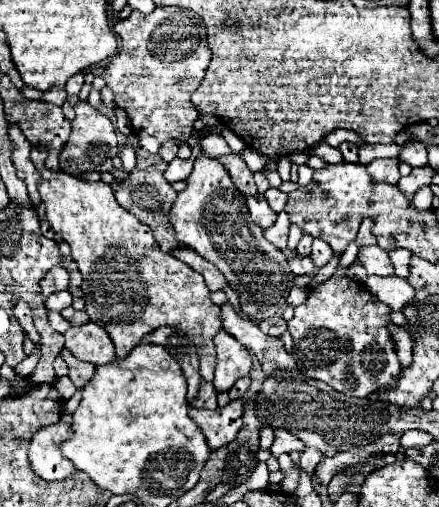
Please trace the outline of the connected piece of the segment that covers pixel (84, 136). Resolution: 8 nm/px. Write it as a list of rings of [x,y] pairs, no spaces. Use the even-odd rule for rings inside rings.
[[[79,101],[75,105],[75,111],[77,111],[77,117],[71,123],[73,125],[71,137],[59,155],[59,167],[71,175],[81,175],[87,171],[99,171],[99,173],[111,171],[113,169],[111,161],[117,155],[117,137],[111,121],[99,111],[95,111],[87,101]]]

